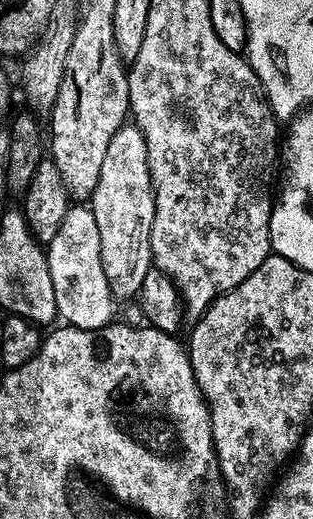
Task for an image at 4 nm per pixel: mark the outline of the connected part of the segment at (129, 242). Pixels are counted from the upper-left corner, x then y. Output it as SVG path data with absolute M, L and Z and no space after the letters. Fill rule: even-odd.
M128 123L117 135L113 135L113 143L109 143L109 151L105 155L105 163L101 166L101 183L97 183L97 191L89 202L95 213L97 228L101 230L101 263L105 263L105 277L109 279L109 287L113 291L116 302L123 303L140 296L145 277L154 266L153 259L153 219L157 215L155 206L155 188L149 171L149 151L145 143L145 135L138 125Z

